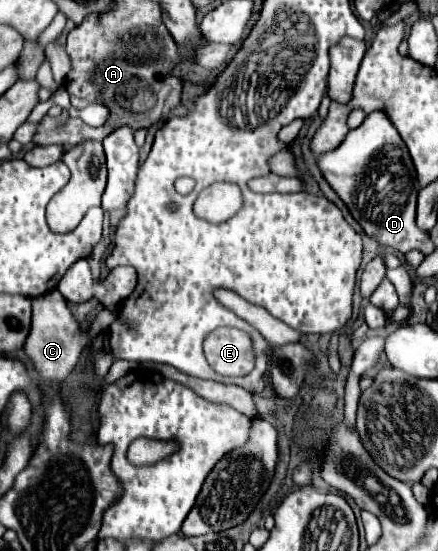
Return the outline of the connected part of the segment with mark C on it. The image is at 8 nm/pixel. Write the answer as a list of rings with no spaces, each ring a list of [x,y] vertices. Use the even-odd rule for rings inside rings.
[[[58,290],[47,292],[47,295],[41,295],[32,299],[32,317],[29,339],[25,341],[25,353],[29,357],[29,361],[33,363],[35,373],[45,381],[45,383],[61,383],[67,379],[67,375],[73,371],[75,363],[79,361],[79,355],[83,351],[83,347],[88,342],[107,329],[117,314],[106,308],[100,310],[86,333],[81,333],[77,321],[73,319],[73,315],[67,305],[67,301],[63,298]]]

